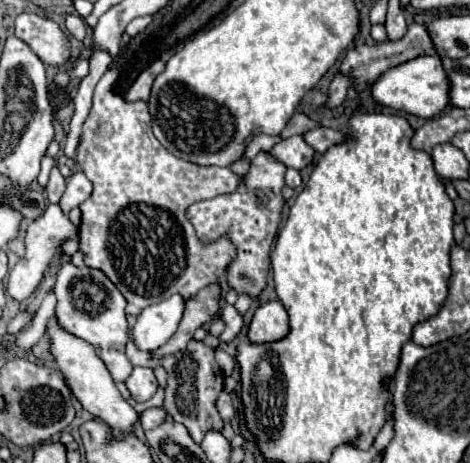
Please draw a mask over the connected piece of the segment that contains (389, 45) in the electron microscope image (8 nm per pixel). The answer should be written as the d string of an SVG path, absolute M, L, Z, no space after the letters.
M412 23L412 25L408 25L408 31L404 33L404 37L398 39L398 41L382 41L380 45L372 45L372 47L360 45L360 47L356 47L354 51L348 51L346 57L342 59L340 73L350 75L352 79L356 79L356 81L354 81L354 87L356 87L358 91L362 91L362 89L370 87L370 85L372 85L380 75L384 75L388 69L392 69L392 67L396 67L396 65L402 65L402 63L406 63L406 61L410 61L410 59L416 59L416 57L420 57L420 55L436 55L436 49L434 49L434 45L432 45L432 39L430 39L426 27L424 27L424 25L418 25L418 23Z

